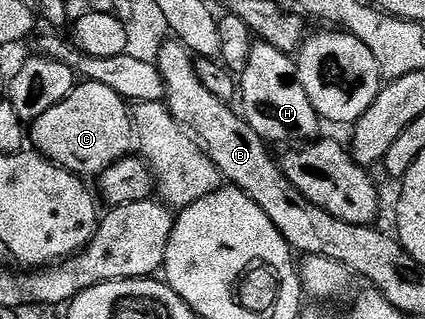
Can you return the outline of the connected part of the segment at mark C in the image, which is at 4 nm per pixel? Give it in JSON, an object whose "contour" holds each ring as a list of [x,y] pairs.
{"contour":[[[81,80],[62,103],[50,107],[46,115],[31,122],[30,141],[36,144],[33,145],[35,152],[84,179],[99,178],[114,163],[133,156],[138,145],[129,102],[110,87],[88,80]]]}

